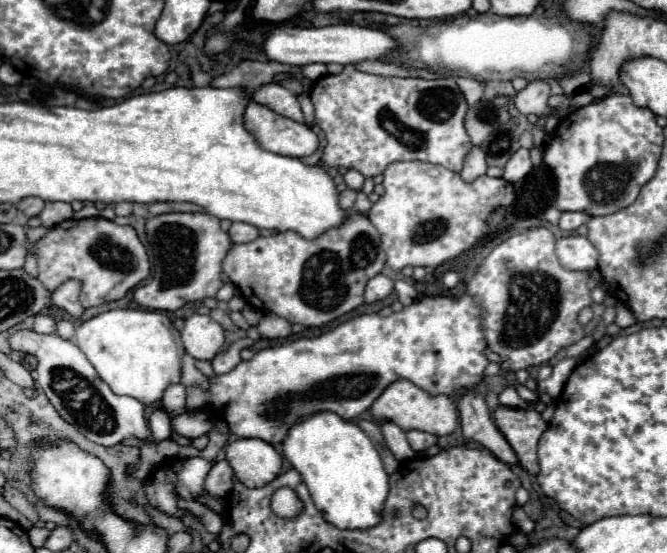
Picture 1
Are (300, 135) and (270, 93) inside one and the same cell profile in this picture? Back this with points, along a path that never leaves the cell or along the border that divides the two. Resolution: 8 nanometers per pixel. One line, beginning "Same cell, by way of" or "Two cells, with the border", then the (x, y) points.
Two cells, with the border (251, 94), (255, 102), (270, 108), (273, 112), (285, 118), (295, 120), (295, 122), (304, 123)

